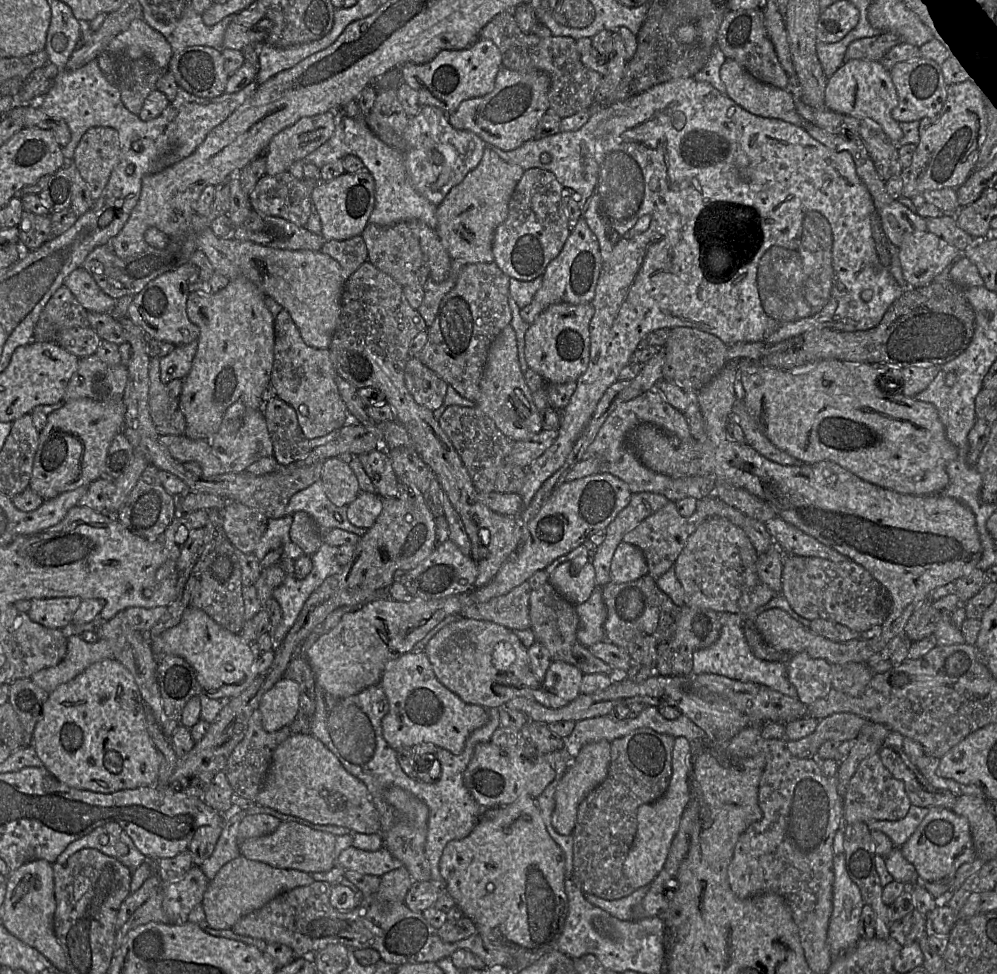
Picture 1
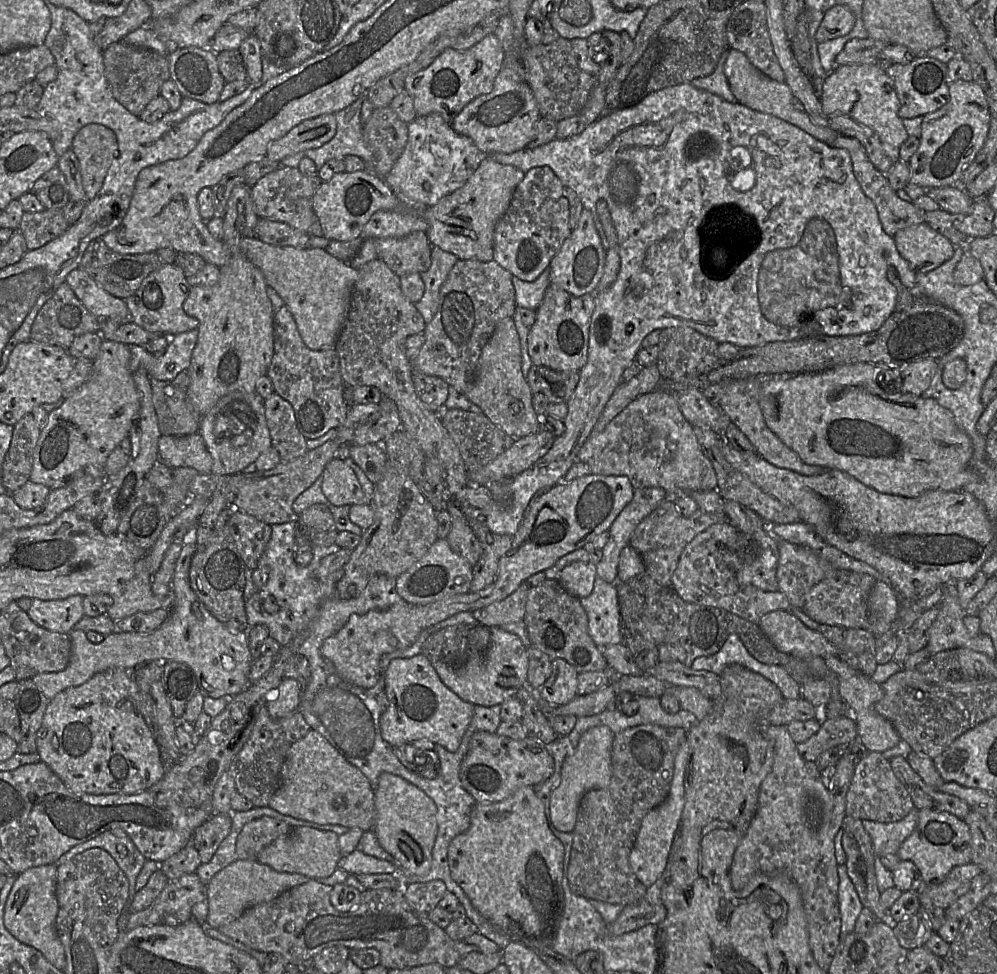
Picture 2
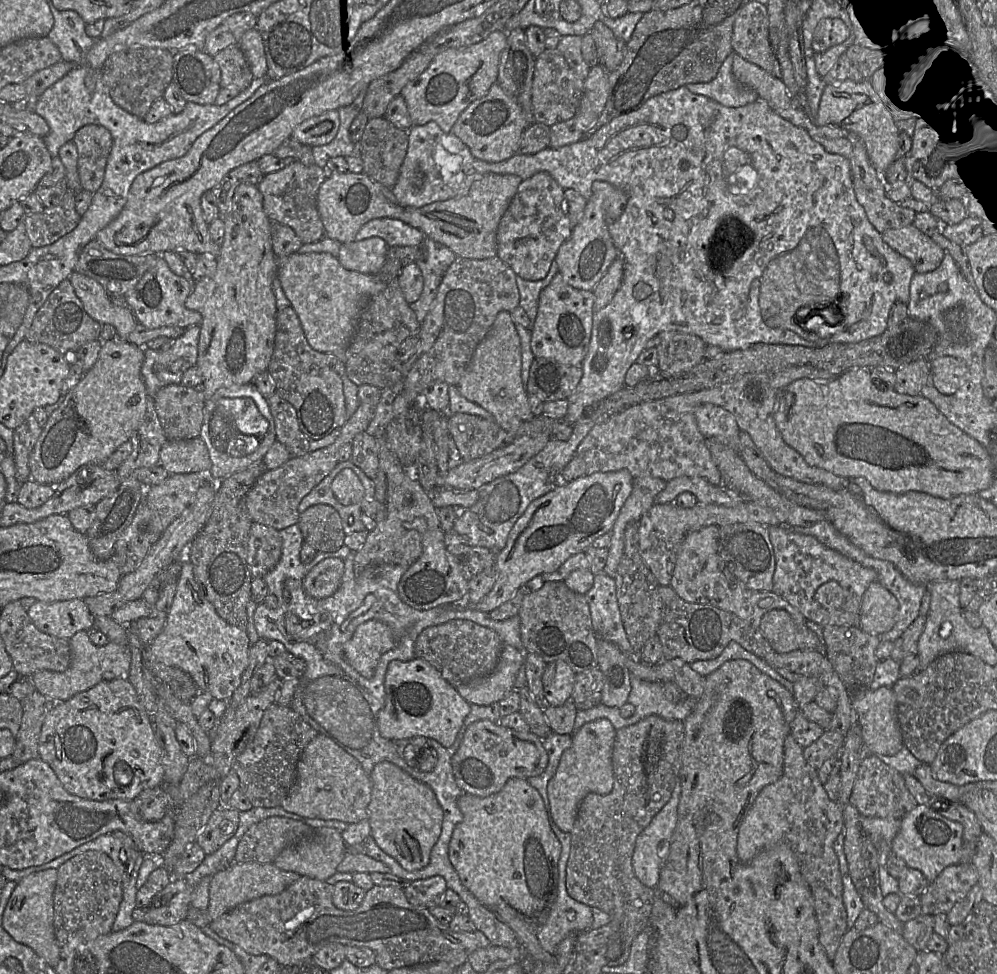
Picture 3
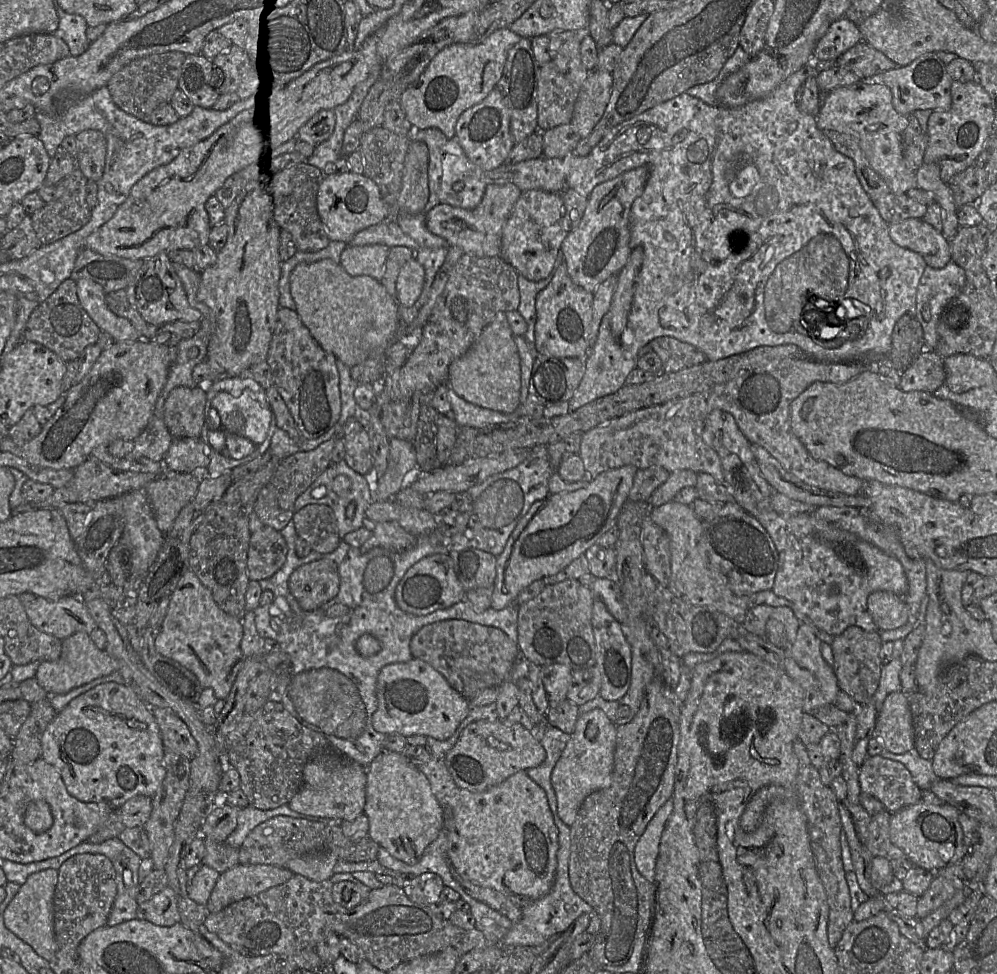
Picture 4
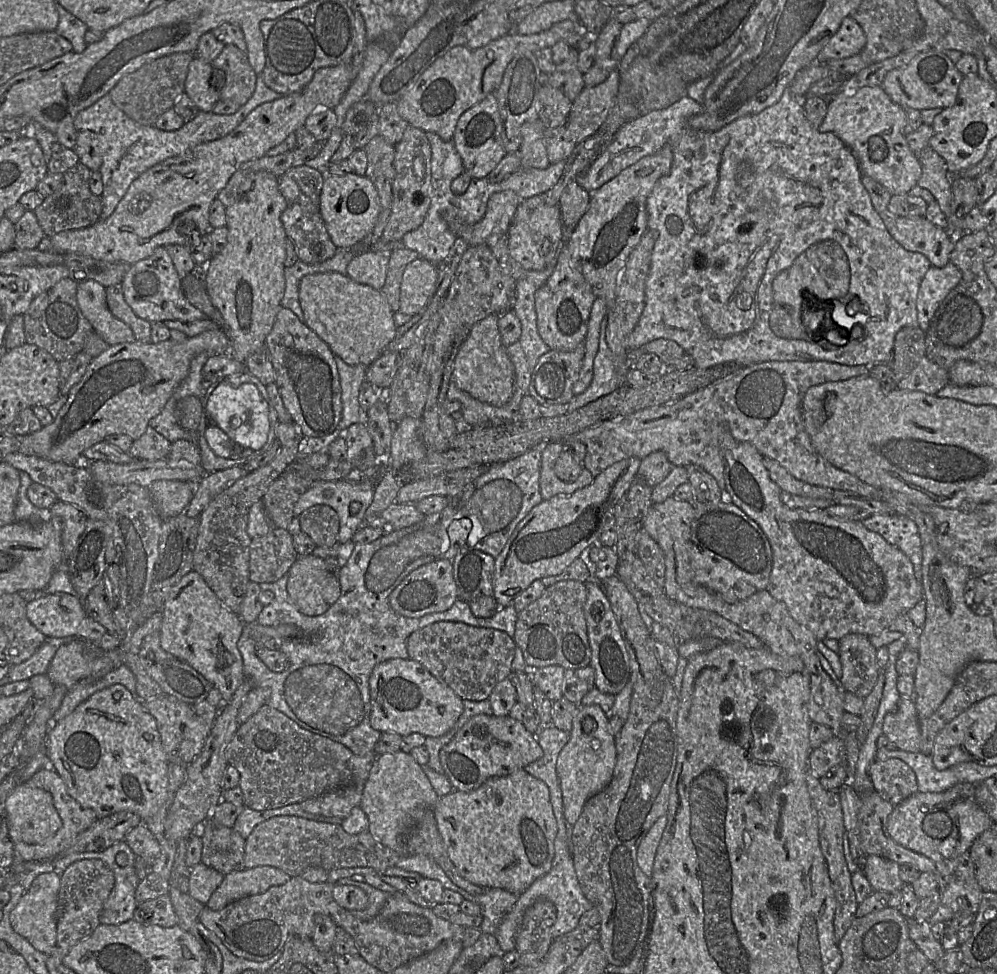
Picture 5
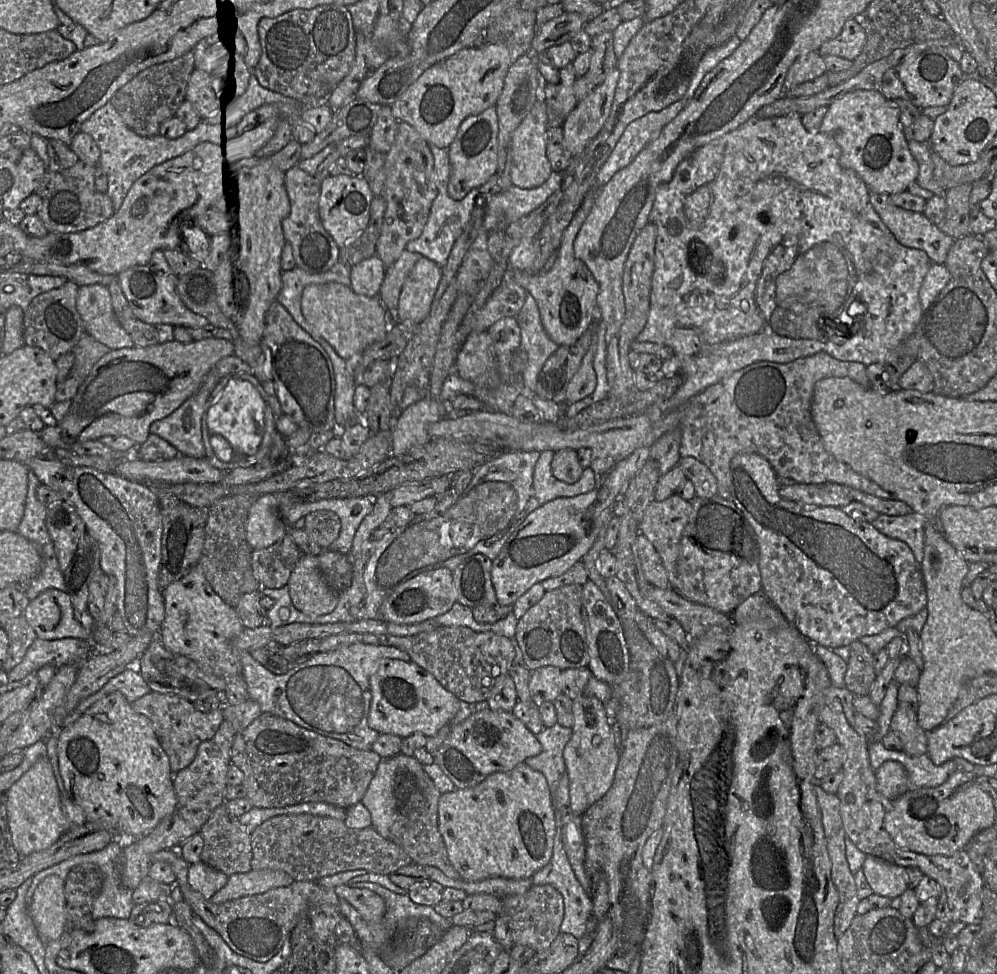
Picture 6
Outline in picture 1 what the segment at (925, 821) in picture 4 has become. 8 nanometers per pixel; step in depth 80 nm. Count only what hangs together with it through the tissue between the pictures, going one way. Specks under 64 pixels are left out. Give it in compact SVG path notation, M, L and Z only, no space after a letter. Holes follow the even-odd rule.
M929 808L900 850L903 857L915 867L918 882L940 903L951 893L951 883L957 869L976 858L968 820L948 808Z

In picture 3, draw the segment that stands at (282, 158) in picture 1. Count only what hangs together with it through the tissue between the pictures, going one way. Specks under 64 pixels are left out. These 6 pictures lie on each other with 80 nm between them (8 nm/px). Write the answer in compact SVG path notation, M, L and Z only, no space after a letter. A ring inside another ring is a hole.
M330 110L301 122L293 130L290 139L303 146L325 145L335 138L338 128L338 112Z

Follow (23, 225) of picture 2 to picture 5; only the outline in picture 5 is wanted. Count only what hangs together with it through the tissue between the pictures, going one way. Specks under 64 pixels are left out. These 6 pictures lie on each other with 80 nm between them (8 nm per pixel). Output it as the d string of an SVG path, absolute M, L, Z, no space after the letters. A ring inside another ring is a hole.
M78 162L63 174L61 187L44 198L43 203L34 210L45 236L50 237L63 231L86 228L100 220L102 199L101 196L96 196L90 191L91 174L92 171L88 167Z

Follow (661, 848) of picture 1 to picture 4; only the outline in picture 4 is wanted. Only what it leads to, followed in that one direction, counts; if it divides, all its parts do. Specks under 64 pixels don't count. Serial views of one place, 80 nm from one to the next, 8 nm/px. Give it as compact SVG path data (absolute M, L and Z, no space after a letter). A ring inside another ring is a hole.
M669 799L649 822L635 846L634 861L637 870L646 880L652 883L655 882L661 837L673 808L673 799Z

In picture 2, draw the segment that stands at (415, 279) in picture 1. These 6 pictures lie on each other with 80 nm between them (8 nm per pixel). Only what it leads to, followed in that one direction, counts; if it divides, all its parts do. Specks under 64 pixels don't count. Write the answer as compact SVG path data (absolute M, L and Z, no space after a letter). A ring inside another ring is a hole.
M414 231L404 237L375 238L378 258L398 276L422 273L431 265L431 247L427 234Z

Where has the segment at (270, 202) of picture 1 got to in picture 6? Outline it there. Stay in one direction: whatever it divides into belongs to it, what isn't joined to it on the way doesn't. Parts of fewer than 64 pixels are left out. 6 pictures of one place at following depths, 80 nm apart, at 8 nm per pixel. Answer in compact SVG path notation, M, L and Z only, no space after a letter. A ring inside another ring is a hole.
M298 166L285 173L285 189L290 202L290 212L282 221L282 229L286 243L292 246L297 267L310 274L329 271L340 258L340 248L325 230L320 218L321 183L315 176L309 175Z

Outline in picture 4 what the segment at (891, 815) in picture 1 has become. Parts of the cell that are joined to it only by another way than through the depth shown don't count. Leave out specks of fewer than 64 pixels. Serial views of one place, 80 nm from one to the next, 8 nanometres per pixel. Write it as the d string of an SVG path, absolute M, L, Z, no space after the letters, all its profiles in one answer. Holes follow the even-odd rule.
M879 755L864 760L858 781L861 792L873 796L891 814L921 800L921 790L908 769Z

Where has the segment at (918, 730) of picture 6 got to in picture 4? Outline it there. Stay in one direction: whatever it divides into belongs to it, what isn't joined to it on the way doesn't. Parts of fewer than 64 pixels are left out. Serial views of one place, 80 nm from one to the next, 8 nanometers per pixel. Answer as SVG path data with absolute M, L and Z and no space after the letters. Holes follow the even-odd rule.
M893 692L885 698L876 717L873 737L894 754L905 753L914 747L912 717L904 692Z

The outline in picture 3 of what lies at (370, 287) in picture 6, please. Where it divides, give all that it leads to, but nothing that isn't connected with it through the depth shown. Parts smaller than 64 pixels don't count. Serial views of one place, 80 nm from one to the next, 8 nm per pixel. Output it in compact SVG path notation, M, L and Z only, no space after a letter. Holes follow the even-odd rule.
M379 237L341 244L337 256L348 270L362 274L379 275L386 260L387 243Z

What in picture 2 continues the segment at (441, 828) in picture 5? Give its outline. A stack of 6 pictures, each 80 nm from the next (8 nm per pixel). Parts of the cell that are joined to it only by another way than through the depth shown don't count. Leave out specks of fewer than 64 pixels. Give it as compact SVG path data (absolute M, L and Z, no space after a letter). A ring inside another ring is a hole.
M531 786L518 788L508 798L499 802L476 803L471 812L471 823L469 828L454 837L448 847L448 865L451 878L461 887L463 892L471 901L474 908L494 926L508 935L512 941L523 942L528 939L548 940L556 930L564 907L564 893L562 890L564 846L553 834L545 815L545 806L542 800L536 795Z

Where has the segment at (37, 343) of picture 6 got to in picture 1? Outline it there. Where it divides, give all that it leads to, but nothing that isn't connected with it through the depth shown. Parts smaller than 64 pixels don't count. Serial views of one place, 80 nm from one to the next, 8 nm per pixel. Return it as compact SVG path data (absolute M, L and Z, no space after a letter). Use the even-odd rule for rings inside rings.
M62 285L42 310L34 328L33 340L56 343L59 333L66 329L89 327L87 316L88 311L71 291Z

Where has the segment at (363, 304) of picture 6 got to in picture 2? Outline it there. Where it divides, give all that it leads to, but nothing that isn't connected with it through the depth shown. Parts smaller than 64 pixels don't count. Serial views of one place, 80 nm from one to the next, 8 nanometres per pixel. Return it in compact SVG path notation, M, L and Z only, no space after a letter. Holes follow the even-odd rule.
M254 237L243 238L239 248L242 254L262 271L267 286L272 287L284 300L285 306L293 315L304 344L311 350L334 348L348 314L351 293L358 278L358 270L329 254L323 248L273 246Z

